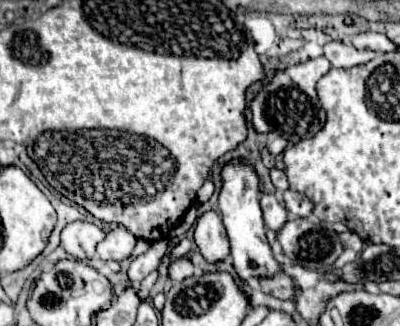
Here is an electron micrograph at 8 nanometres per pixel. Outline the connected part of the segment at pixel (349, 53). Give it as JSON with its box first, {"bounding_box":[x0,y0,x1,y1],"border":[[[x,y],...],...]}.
{"bounding_box":[324,42,374,68],"border":[[[328,42],[324,46],[324,56],[330,60],[334,68],[350,68],[358,64],[366,64],[374,58],[374,52],[370,50],[356,50],[354,46],[346,46],[342,42]]]}

